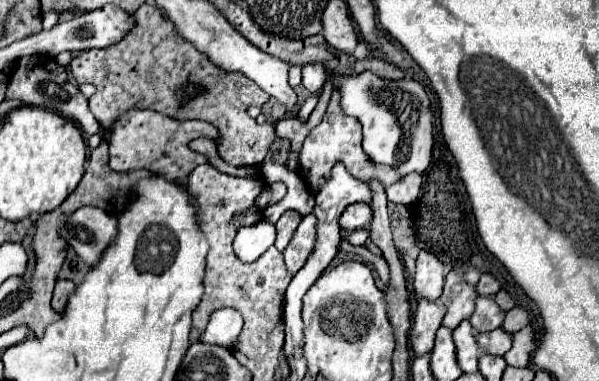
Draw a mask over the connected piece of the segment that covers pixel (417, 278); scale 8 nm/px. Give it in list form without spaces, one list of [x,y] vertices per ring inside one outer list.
[[[420,250],[416,258],[414,274],[414,298],[416,300],[438,300],[444,286],[444,266],[438,258],[426,250]]]

